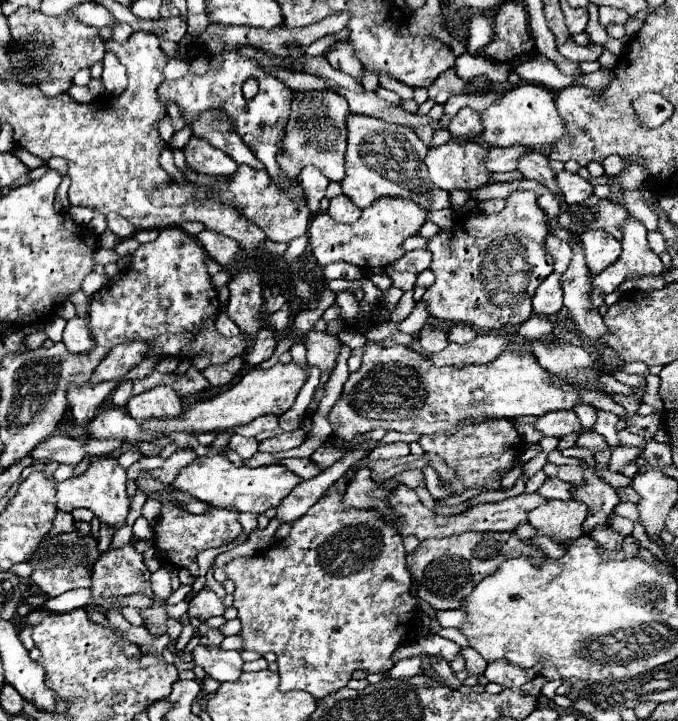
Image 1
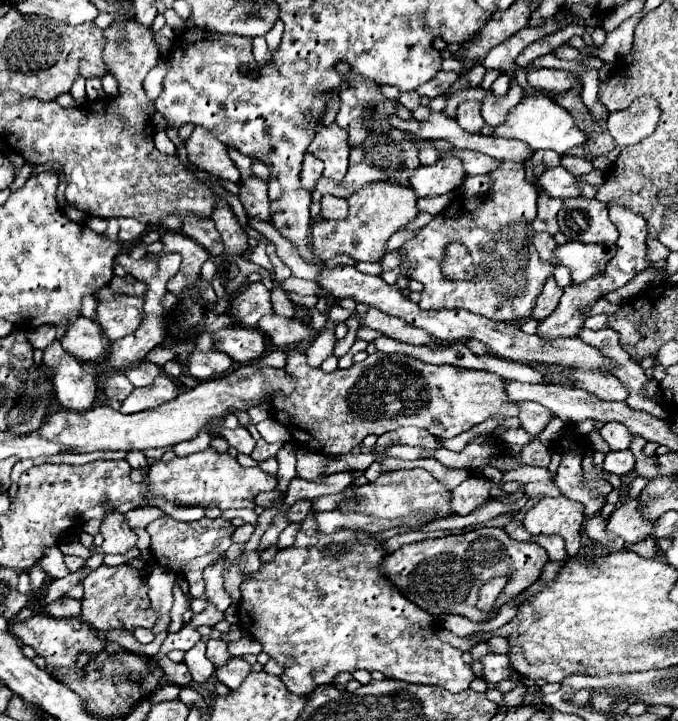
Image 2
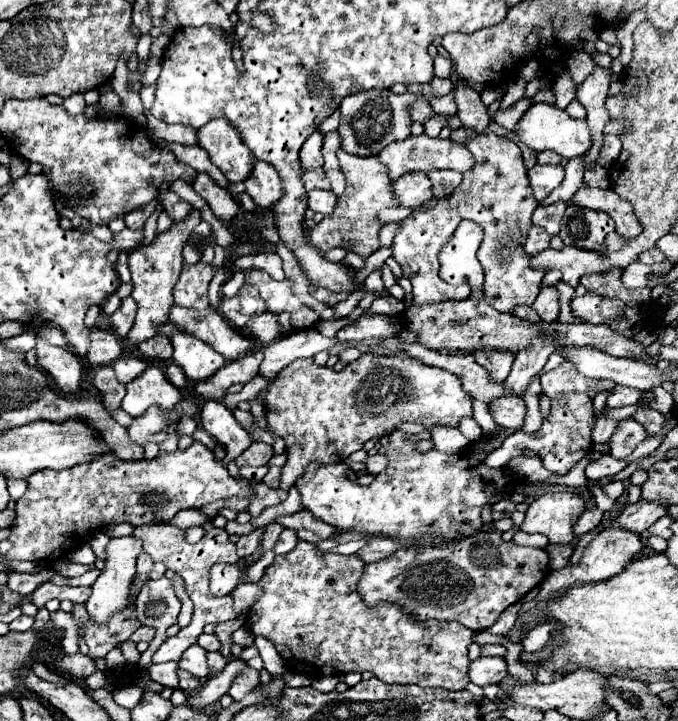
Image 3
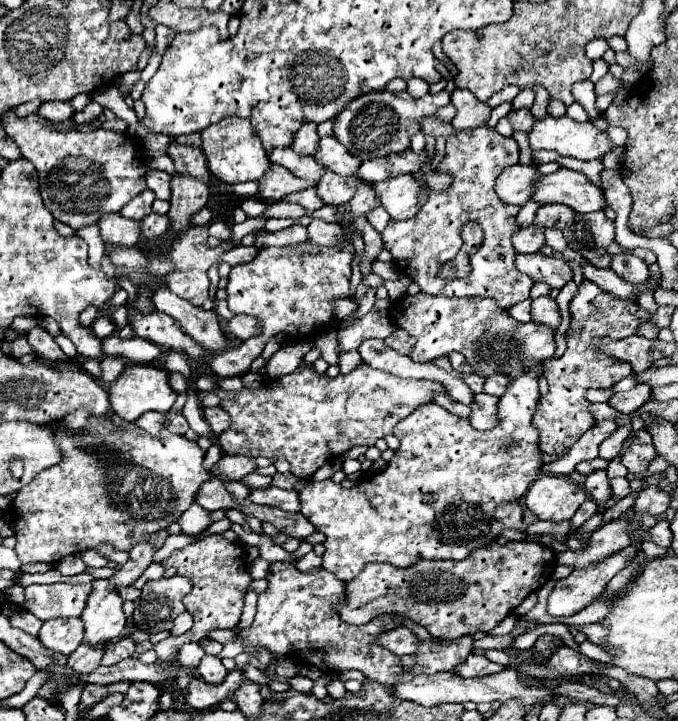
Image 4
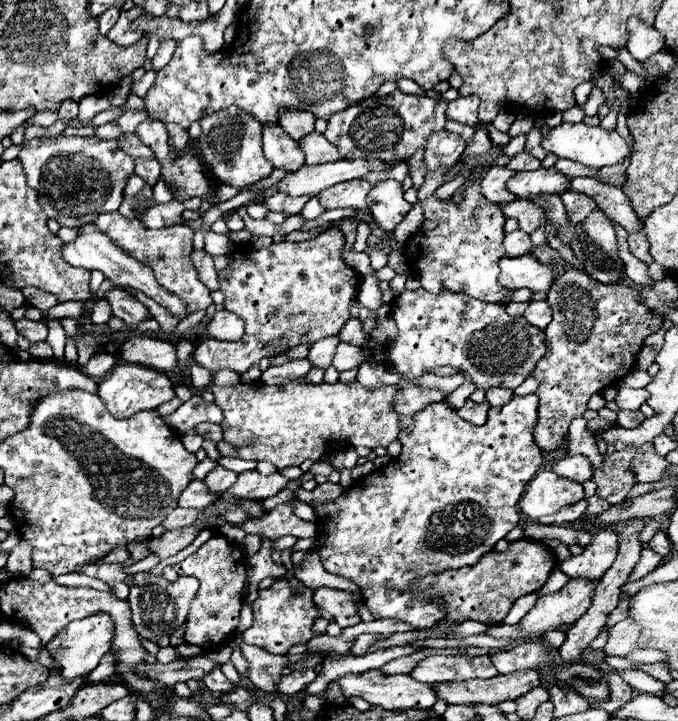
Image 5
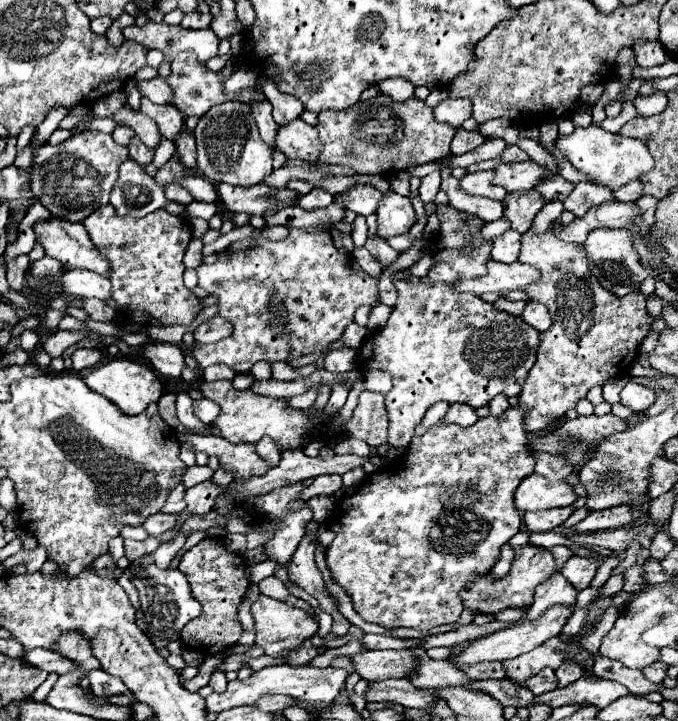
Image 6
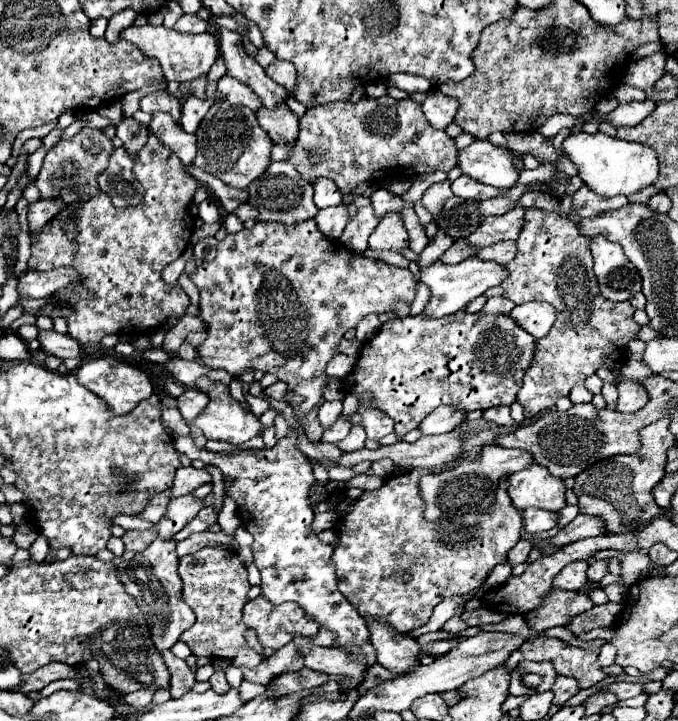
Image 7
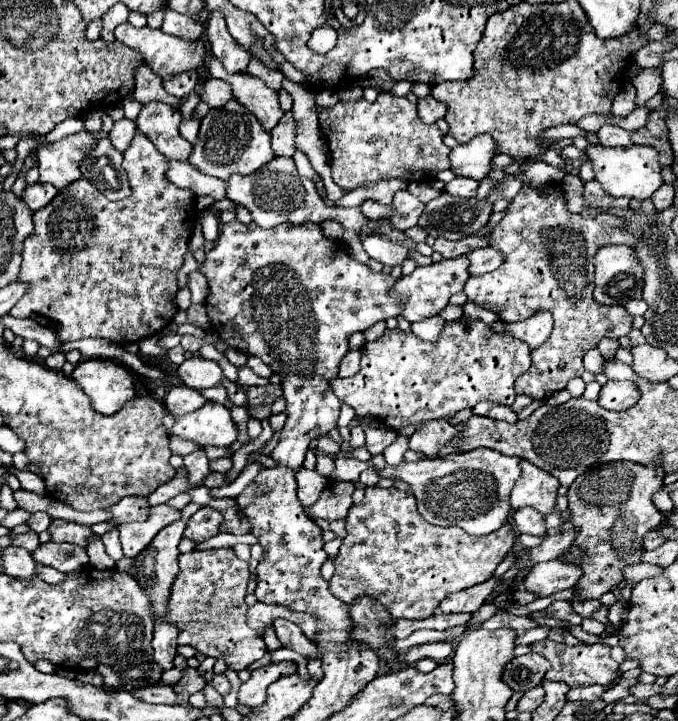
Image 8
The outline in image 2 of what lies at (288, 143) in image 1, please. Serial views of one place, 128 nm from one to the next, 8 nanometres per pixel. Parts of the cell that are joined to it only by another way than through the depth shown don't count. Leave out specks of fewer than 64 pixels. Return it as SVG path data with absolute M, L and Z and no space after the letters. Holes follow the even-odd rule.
M320 124L308 152L318 156L324 162L324 176L340 182L348 170L348 132L338 124L324 126Z

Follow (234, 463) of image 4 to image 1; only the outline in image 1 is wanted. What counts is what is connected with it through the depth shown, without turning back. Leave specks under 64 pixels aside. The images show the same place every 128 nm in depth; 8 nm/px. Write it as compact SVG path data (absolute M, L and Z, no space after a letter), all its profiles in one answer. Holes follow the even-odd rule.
M294 430L294 432L284 432L280 436L268 438L264 442L260 442L258 452L280 452L280 450L290 450L290 448L298 448L304 442L306 434L304 430Z

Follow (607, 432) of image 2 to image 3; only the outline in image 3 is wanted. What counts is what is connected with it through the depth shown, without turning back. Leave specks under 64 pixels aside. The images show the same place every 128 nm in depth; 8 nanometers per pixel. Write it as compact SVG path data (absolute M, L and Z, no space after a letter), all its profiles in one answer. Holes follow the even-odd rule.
M632 418L622 420L616 434L610 438L610 454L616 460L628 460L628 456L634 452L634 448L646 438L648 438L648 432L644 430L642 424L638 424Z

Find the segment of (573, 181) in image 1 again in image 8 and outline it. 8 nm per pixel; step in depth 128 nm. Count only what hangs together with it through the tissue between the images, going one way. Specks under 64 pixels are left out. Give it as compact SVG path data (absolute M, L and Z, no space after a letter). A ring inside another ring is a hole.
M454 178L444 186L444 192L450 196L460 196L460 198L474 198L476 196L478 182L472 178Z

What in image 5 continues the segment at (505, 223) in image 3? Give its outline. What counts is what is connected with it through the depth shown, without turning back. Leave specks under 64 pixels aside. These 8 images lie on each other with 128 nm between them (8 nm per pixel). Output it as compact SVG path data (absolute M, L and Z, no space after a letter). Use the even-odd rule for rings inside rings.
M498 146L492 148L492 158L488 160L460 162L464 164L462 174L466 176L466 180L474 173L479 173L479 176L466 186L464 200L460 204L454 204L450 200L438 200L434 196L436 188L446 182L448 168L440 168L438 172L426 174L419 188L418 202L424 208L424 222L416 232L416 236L412 236L410 242L406 244L406 258L412 270L418 272L422 288L426 288L428 292L440 292L442 288L448 288L452 292L468 292L468 296L480 298L484 302L494 302L494 304L506 302L508 296L512 294L506 288L500 288L496 284L500 274L498 260L504 256L502 240L504 240L506 218L496 204L492 204L480 194L480 180L489 168L481 172L478 166L492 162L496 156L498 156Z

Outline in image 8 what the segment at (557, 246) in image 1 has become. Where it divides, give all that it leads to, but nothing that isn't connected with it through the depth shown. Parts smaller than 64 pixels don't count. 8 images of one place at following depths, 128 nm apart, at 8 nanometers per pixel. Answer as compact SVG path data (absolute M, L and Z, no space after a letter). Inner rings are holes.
M476 248L468 254L470 266L468 266L468 274L470 276L480 276L480 274L488 274L492 270L496 270L502 264L502 256L500 252L496 252L494 248Z

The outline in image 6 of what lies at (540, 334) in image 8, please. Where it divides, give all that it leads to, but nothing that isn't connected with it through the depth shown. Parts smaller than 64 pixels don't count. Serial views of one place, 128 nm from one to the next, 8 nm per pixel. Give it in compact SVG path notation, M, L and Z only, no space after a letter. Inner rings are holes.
M528 302L524 312L520 314L522 320L526 324L530 324L532 328L536 328L538 332L546 332L550 326L552 326L552 318L550 318L550 312L544 304L540 302Z

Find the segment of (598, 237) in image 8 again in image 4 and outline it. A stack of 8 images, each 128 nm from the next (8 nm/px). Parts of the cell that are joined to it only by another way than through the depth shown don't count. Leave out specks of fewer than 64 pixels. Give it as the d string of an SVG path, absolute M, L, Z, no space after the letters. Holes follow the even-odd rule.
M588 280L578 286L578 294L570 302L570 328L564 332L566 352L560 358L550 358L542 364L544 376L548 380L548 394L540 398L532 424L540 432L538 446L544 454L564 454L568 446L572 446L588 428L596 424L592 412L588 410L590 402L586 400L586 390L610 388L618 380L632 374L630 364L624 364L624 360L612 360L612 356L604 356L604 352L600 352L592 340L600 336L618 340L638 334L642 322L636 318L636 312L636 302L618 300Z

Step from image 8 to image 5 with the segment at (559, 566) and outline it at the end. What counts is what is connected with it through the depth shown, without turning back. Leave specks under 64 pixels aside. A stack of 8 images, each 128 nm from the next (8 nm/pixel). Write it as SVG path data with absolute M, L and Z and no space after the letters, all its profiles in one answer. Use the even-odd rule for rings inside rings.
M600 530L594 534L592 544L580 556L570 556L560 564L560 570L568 578L584 578L584 580L598 580L616 560L618 552L618 538L612 530Z

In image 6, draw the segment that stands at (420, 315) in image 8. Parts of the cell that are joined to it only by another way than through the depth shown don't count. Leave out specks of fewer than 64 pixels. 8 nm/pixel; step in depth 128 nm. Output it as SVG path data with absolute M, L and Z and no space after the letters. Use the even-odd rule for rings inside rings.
M488 260L488 272L474 280L456 280L452 288L456 292L472 292L474 296L482 296L484 292L500 292L500 290L522 290L530 282L538 280L540 274L536 268L520 262L502 264Z

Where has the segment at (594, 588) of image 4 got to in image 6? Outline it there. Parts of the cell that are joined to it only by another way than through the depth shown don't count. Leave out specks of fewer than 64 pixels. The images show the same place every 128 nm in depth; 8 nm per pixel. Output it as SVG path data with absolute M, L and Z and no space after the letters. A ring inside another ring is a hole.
M554 606L550 608L540 620L536 622L524 622L516 628L506 628L506 630L500 630L500 632L494 632L490 636L484 636L484 638L476 638L472 640L464 650L460 650L458 654L454 654L450 660L456 664L456 666L472 666L472 664L480 664L480 662L504 662L504 660L512 660L536 646L540 646L542 642L546 642L548 638L552 636L558 636L562 626L566 624L566 620L570 618L572 614L572 608L564 608L564 606Z

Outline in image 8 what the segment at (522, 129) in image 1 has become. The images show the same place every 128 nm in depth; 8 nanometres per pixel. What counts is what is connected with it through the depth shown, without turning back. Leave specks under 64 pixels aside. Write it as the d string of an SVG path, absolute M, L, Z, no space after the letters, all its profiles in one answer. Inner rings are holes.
M588 146L586 156L594 164L596 180L604 186L610 196L628 196L636 200L648 200L660 186L660 164L658 152L650 146L630 146L630 148L604 148L604 146Z

